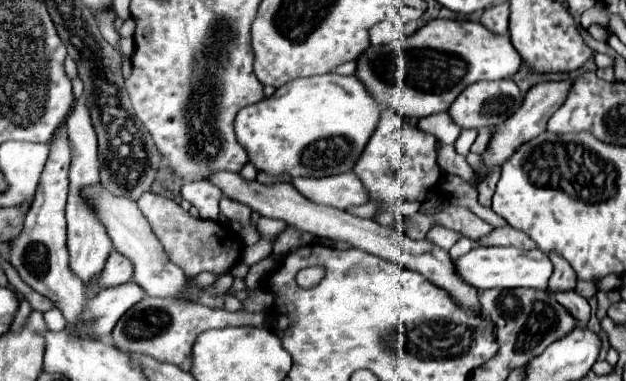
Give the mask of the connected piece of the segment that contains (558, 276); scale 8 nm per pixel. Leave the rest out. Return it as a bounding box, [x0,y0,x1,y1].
[548,251,576,291]

